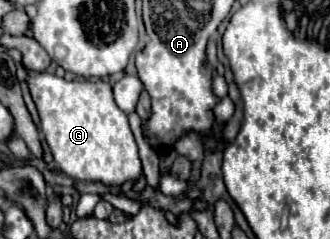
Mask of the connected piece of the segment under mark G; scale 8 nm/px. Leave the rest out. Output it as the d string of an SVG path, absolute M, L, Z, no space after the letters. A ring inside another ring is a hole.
M16 63L16 68L18 80L30 85L40 115L40 129L58 169L80 181L102 181L108 185L122 185L142 175L128 115L114 103L108 81L68 81L46 71L31 76L21 63Z

